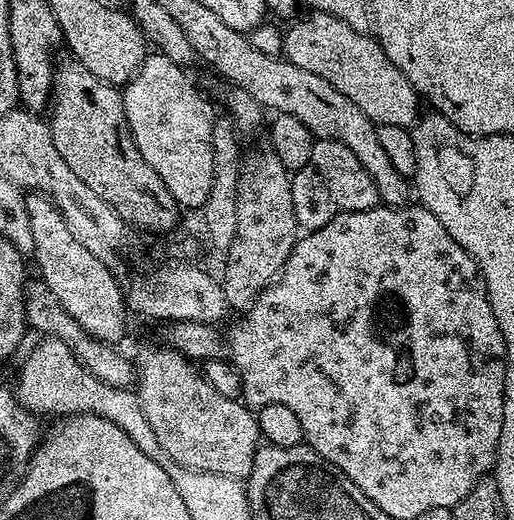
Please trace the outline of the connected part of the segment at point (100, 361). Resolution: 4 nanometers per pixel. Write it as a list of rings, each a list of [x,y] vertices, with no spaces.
[[[31,278],[25,285],[25,318],[30,329],[35,328],[39,334],[63,340],[76,359],[97,379],[111,387],[123,387],[128,389],[136,381],[136,369],[134,363],[129,361],[119,352],[114,345],[108,342],[95,340],[85,329],[76,324],[71,316],[59,304],[47,288],[47,284],[40,278]]]

